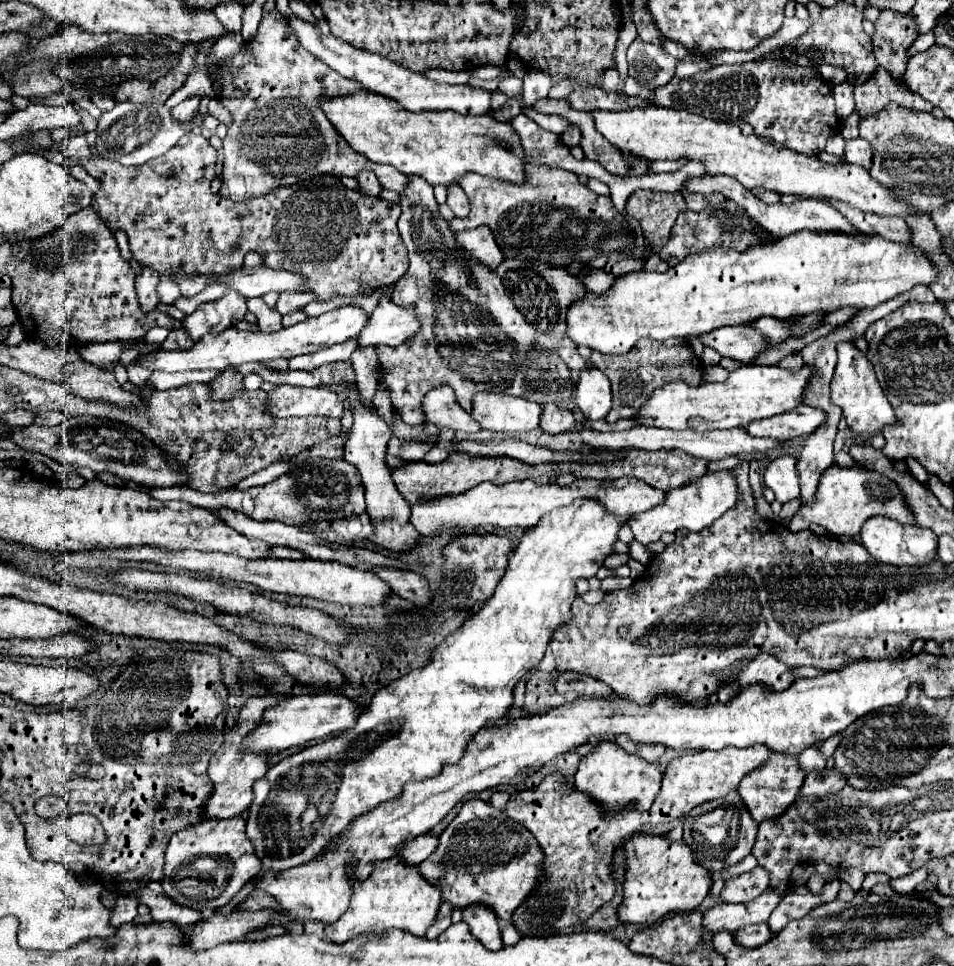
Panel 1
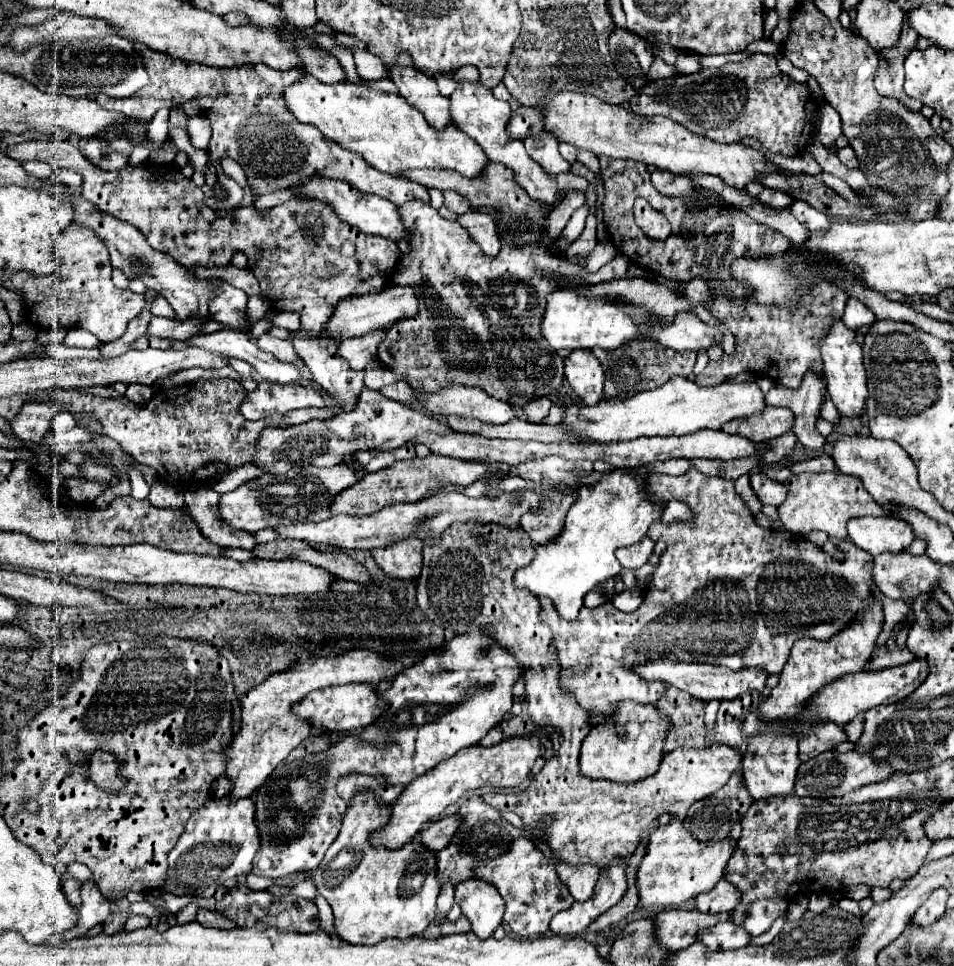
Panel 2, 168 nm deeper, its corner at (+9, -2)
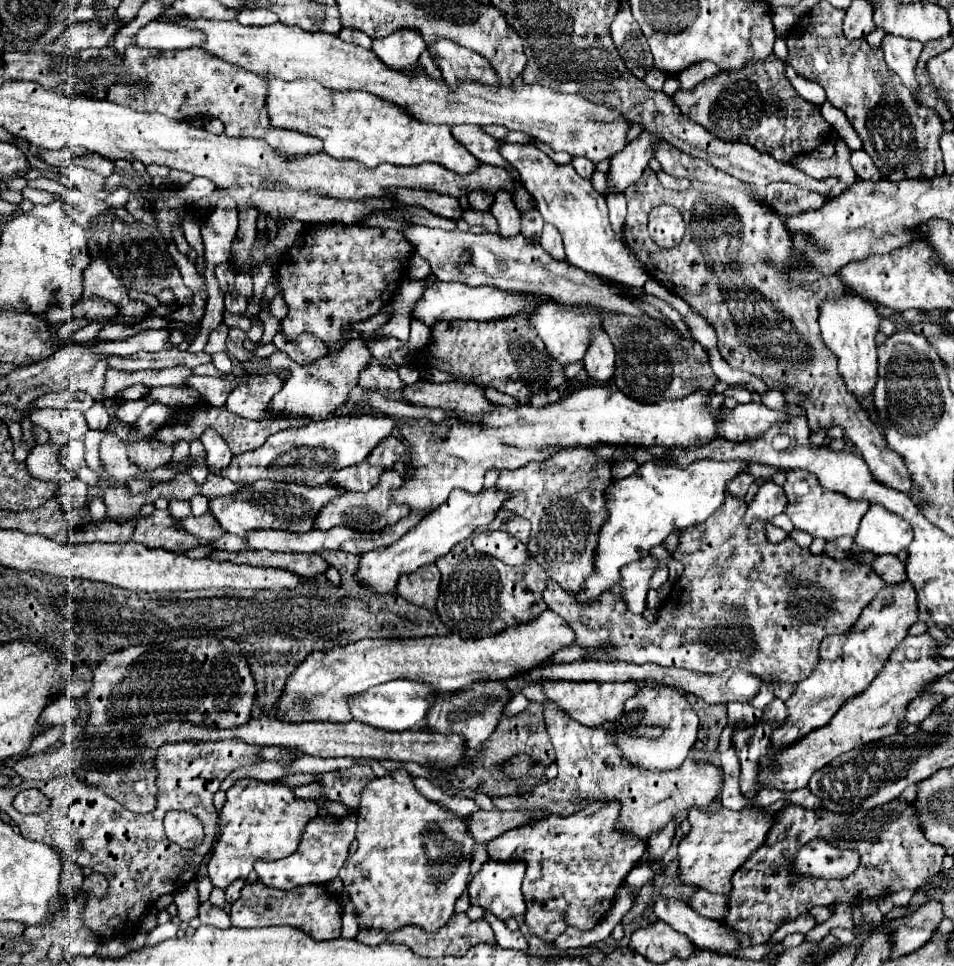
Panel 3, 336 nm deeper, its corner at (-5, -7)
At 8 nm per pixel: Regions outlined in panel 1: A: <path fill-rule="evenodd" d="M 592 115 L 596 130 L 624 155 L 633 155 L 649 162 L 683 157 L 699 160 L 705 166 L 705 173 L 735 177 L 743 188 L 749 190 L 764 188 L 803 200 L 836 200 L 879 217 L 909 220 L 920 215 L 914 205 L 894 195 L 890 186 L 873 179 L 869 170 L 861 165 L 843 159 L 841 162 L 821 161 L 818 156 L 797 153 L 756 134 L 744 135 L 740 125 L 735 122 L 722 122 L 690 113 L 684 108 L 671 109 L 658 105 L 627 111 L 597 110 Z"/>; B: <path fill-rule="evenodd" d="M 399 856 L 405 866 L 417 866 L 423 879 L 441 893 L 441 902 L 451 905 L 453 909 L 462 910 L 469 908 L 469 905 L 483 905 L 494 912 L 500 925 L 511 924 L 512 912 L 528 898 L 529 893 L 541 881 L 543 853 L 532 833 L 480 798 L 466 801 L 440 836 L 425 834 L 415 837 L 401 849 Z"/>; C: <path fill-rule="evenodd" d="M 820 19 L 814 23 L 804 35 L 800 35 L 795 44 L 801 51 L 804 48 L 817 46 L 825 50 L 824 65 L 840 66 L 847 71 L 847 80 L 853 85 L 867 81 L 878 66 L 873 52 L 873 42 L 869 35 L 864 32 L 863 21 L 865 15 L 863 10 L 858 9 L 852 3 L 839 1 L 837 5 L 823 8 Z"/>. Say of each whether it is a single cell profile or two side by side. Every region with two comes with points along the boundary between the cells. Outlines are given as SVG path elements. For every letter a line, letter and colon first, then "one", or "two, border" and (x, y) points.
A: one
B: two, border (439, 836), (435, 848), (417, 866)
C: one

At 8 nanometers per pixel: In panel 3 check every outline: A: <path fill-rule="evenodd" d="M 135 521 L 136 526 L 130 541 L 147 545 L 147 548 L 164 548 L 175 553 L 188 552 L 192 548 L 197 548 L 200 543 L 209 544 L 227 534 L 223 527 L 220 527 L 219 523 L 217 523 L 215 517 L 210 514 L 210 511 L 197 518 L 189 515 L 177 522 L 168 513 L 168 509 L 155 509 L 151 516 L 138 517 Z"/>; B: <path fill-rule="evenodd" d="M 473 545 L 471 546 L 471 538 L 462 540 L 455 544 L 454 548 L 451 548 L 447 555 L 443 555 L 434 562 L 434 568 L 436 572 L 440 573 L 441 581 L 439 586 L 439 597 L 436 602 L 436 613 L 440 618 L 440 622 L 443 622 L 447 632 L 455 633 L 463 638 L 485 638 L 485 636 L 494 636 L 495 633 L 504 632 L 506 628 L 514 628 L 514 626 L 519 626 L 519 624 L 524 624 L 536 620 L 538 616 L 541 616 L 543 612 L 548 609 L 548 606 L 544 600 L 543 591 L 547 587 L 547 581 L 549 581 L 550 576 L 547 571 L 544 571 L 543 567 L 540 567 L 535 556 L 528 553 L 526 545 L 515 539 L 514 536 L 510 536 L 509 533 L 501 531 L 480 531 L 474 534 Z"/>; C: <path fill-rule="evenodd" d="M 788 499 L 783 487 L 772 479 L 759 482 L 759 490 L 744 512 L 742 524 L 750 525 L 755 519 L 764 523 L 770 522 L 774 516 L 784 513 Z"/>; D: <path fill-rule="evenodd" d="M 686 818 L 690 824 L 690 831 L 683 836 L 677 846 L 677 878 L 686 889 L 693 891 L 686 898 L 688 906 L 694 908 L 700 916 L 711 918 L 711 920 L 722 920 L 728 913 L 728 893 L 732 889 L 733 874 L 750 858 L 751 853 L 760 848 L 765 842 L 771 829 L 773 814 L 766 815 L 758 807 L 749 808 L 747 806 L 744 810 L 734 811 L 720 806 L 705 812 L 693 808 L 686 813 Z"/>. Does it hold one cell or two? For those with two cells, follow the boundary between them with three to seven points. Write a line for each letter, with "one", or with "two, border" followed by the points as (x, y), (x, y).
A: two, border (179, 522), (190, 533), (200, 542)
B: two, border (473, 544), (476, 551), (494, 556), (510, 565), (521, 564), (529, 554)
C: one
D: two, border (693, 891), (703, 889), (712, 893), (727, 895)

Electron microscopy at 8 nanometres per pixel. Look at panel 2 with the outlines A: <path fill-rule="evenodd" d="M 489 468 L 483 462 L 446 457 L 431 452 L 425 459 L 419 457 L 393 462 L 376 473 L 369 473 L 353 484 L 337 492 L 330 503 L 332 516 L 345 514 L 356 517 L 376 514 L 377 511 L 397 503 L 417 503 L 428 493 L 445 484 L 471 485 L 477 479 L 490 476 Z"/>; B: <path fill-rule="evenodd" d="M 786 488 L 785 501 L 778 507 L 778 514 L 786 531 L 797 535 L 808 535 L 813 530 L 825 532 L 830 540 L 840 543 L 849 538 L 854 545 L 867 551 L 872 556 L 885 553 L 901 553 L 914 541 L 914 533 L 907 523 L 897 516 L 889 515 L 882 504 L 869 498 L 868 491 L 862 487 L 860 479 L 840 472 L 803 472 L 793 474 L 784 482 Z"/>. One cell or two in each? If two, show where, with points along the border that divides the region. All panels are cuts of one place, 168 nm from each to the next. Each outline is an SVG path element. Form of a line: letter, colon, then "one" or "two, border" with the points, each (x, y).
A: one
B: two, border (888, 515), (864, 515), (851, 518), (846, 523), (848, 537)

